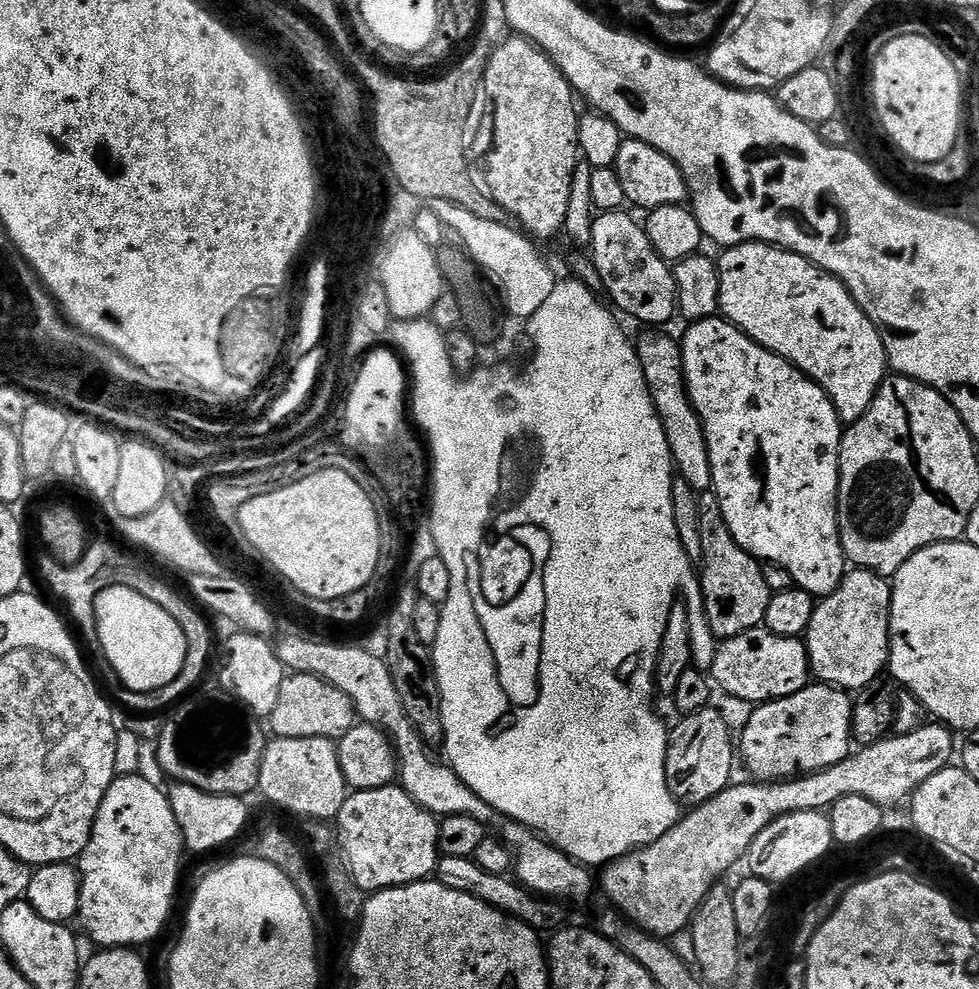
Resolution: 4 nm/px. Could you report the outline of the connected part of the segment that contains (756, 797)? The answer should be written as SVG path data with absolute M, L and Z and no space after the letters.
M929 722L922 726L922 730L914 730L914 734L901 736L889 734L883 740L873 744L865 744L859 750L853 751L842 762L821 772L801 774L791 780L779 782L747 782L748 784L733 783L726 790L722 790L714 798L704 804L695 805L689 814L681 815L680 821L670 831L662 834L653 844L634 850L622 858L603 865L598 876L598 888L608 895L613 909L621 916L636 924L642 931L652 936L672 938L689 927L690 921L697 908L713 888L721 883L720 876L724 876L736 863L741 863L754 838L761 833L770 822L779 816L794 814L795 812L819 812L832 807L838 798L843 796L861 796L870 798L885 810L896 808L899 804L907 805L912 795L926 782L926 778L934 778L938 770L949 767L953 763L952 755L957 755L957 737L953 729L939 723Z

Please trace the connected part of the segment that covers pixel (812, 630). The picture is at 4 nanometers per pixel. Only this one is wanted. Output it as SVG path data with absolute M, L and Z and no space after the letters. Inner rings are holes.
M865 568L845 571L842 582L817 603L810 626L802 639L808 651L811 675L821 684L843 688L855 694L870 682L881 679L888 668L892 585Z

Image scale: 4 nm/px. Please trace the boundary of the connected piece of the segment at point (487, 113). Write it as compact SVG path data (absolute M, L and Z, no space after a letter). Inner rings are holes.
M512 34L509 35L509 37L509 40L502 41L500 45L497 43L492 49L492 55L488 58L488 65L484 71L484 78L480 86L480 91L476 93L476 101L472 107L470 132L471 135L476 135L476 141L474 141L473 144L471 141L470 148L474 153L475 163L477 160L477 162L480 163L481 170L484 171L484 180L482 179L482 184L486 189L487 195L491 196L498 206L505 208L509 217L511 217L513 221L517 220L515 223L519 225L529 237L535 238L537 241L548 240L551 236L557 235L559 237L564 223L566 222L566 206L570 206L572 179L576 173L578 157L580 156L578 126L580 125L581 113L579 111L576 112L576 103L578 103L578 100L572 88L568 85L568 79L560 73L560 68L552 61L551 56L540 49L537 44L524 39L523 36Z

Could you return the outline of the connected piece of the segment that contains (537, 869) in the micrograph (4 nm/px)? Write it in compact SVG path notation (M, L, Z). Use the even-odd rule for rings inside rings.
M515 822L505 825L502 840L509 849L514 850L514 879L517 884L544 898L573 896L576 900L584 900L591 894L592 888L594 892L594 876L585 865L577 864L524 825Z

